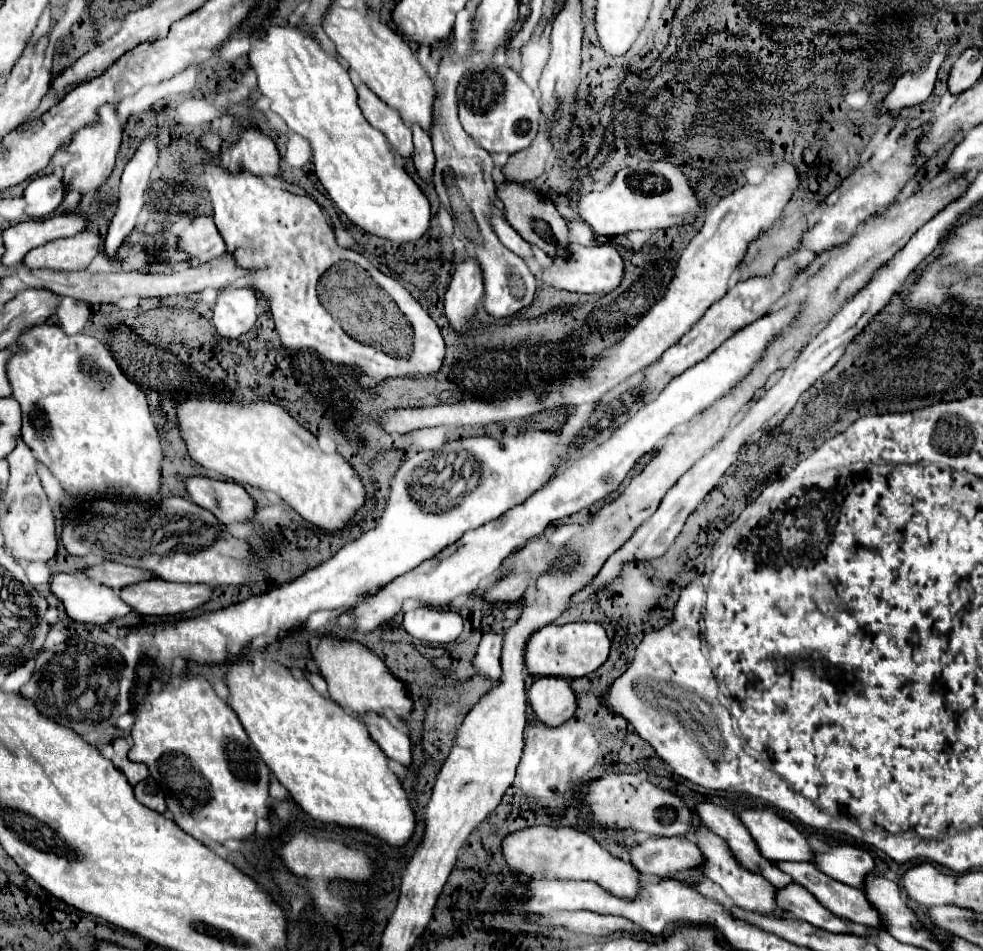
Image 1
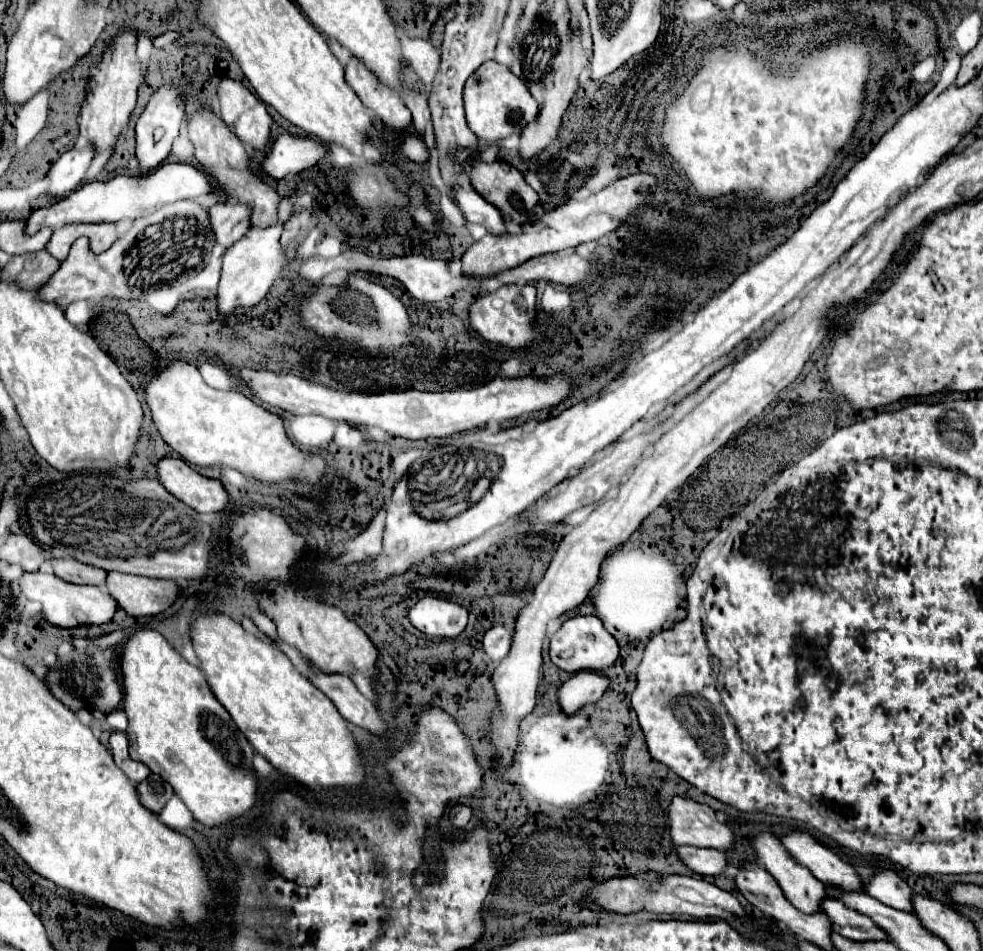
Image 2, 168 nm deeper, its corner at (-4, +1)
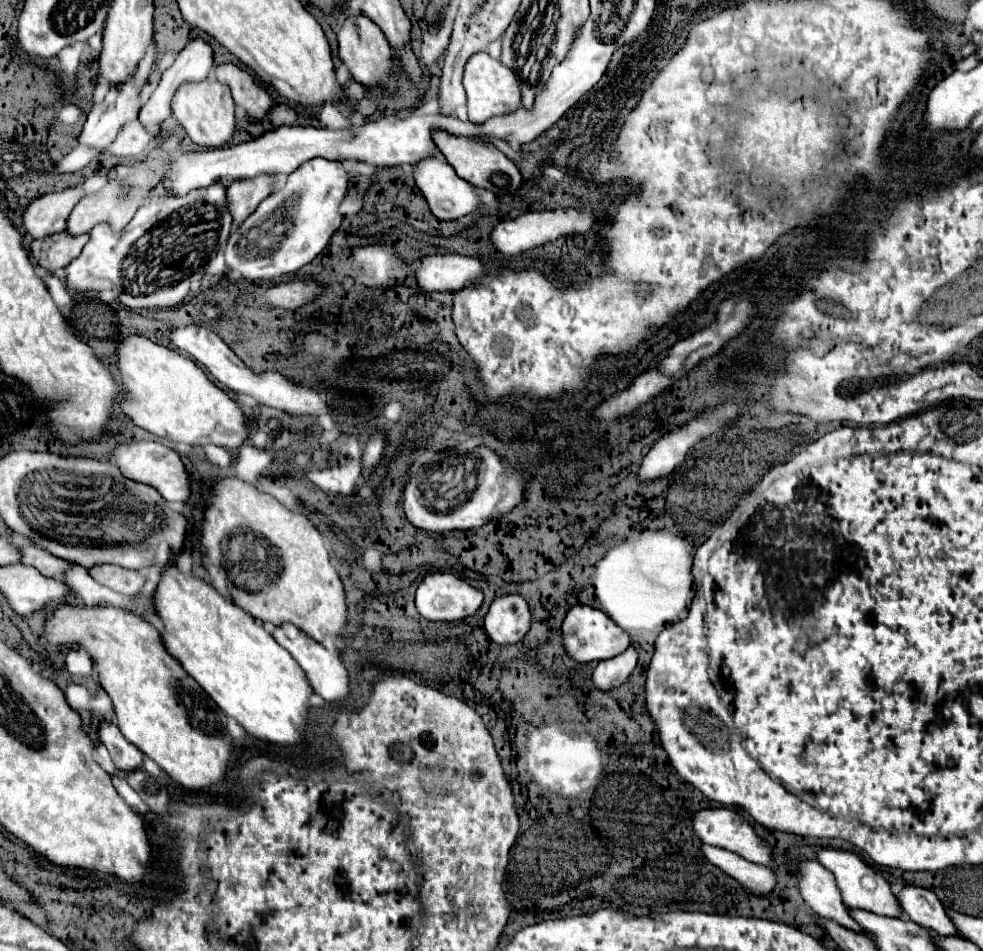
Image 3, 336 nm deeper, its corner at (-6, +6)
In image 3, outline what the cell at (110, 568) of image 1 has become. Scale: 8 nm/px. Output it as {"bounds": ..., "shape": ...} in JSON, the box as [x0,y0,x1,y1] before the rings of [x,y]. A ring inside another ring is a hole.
{"bounds":[22,545,74,579],"shape":[[[36,545],[22,547],[22,563],[32,565],[40,573],[44,573],[46,577],[56,577],[56,579],[62,579],[68,573],[68,569],[74,567],[74,563],[64,561],[64,559],[52,555],[50,551],[36,547]]]}

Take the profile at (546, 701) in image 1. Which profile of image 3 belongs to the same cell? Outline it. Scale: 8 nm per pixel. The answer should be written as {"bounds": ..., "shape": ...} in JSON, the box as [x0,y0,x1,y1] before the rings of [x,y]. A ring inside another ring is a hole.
{"bounds":[590,647,638,691],"shape":[[[628,647],[624,653],[616,655],[612,659],[600,661],[596,665],[590,681],[600,691],[610,691],[614,687],[620,687],[630,677],[630,673],[634,671],[636,661],[638,661],[638,655],[636,655],[634,647]]]}

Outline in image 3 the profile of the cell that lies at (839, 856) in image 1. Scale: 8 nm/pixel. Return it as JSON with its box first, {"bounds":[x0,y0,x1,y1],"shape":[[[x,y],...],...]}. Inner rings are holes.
{"bounds":[896,885,956,935],"shape":[[[904,885],[896,899],[902,911],[918,925],[936,931],[938,935],[956,935],[954,925],[950,923],[948,915],[944,913],[942,903],[930,889],[922,889],[916,885]]]}

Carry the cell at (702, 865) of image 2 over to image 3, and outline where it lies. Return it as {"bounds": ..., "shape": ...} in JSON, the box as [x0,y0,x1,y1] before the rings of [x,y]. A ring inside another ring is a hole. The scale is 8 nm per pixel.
{"bounds":[702,845,776,895],"shape":[[[702,845],[702,853],[712,865],[716,865],[724,873],[728,873],[730,877],[740,881],[748,893],[768,895],[774,889],[776,879],[768,867],[750,863],[750,861],[730,853],[730,851],[722,851],[720,847]]]}

